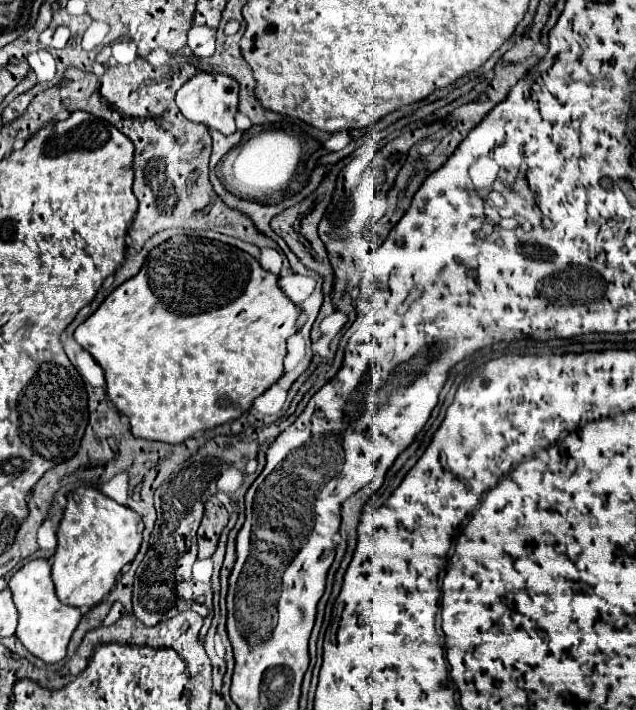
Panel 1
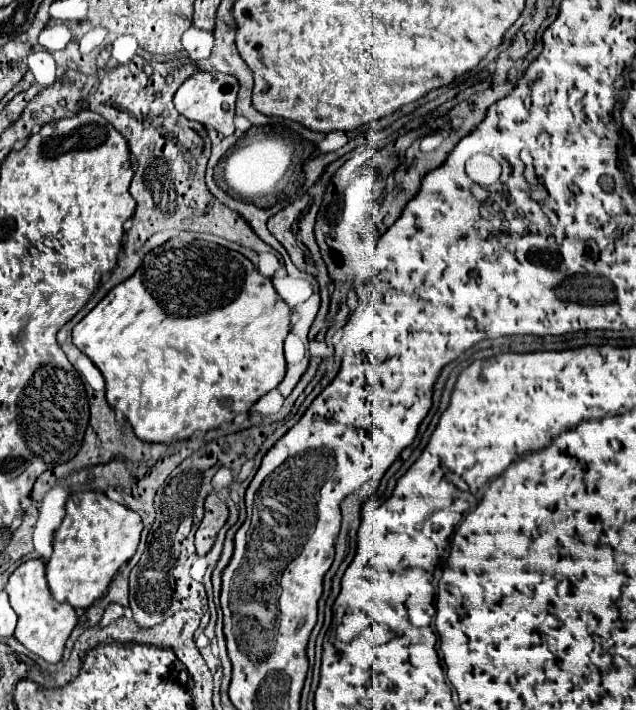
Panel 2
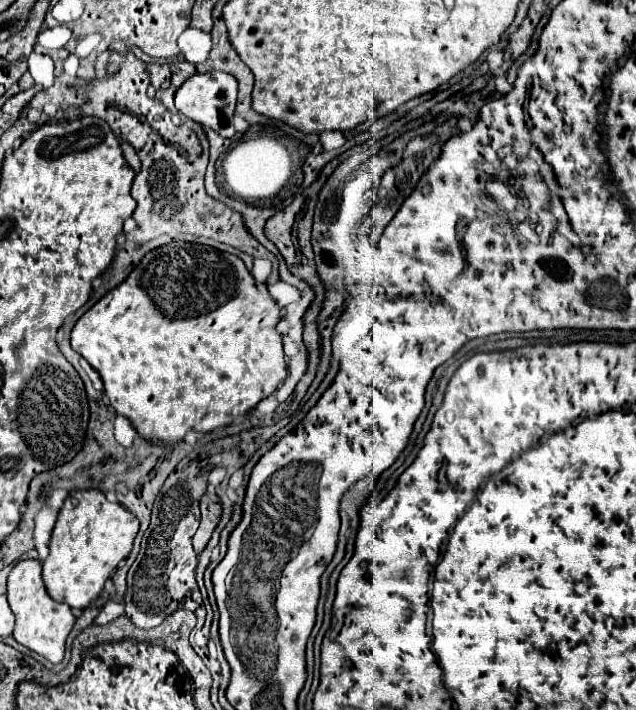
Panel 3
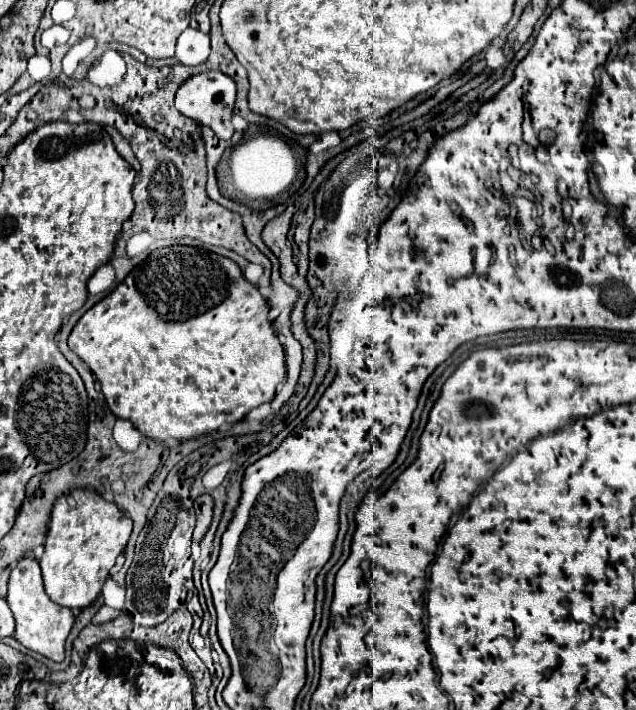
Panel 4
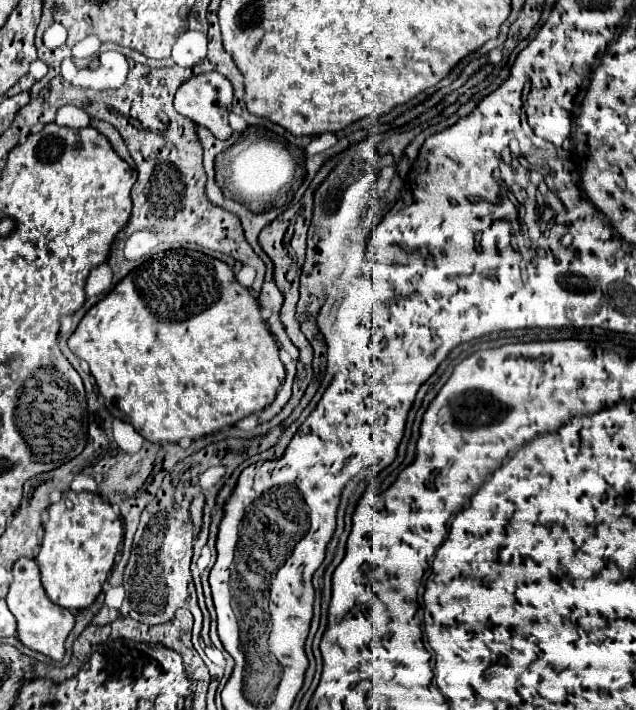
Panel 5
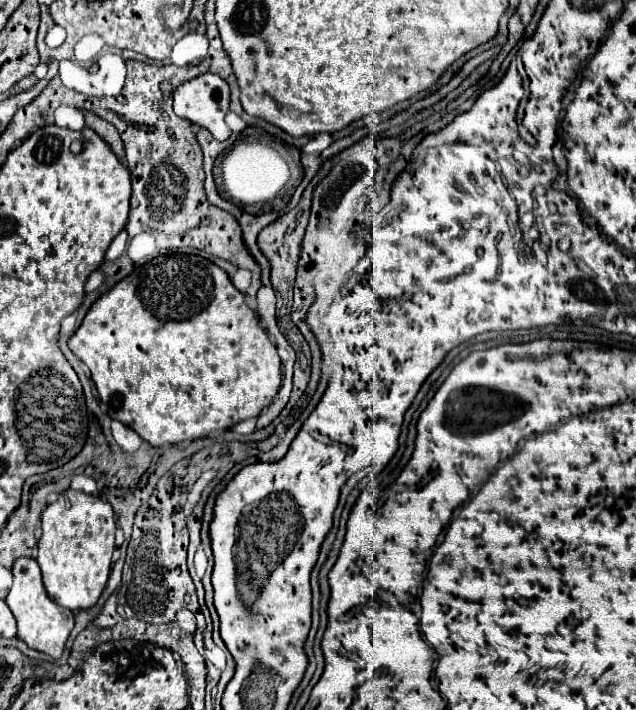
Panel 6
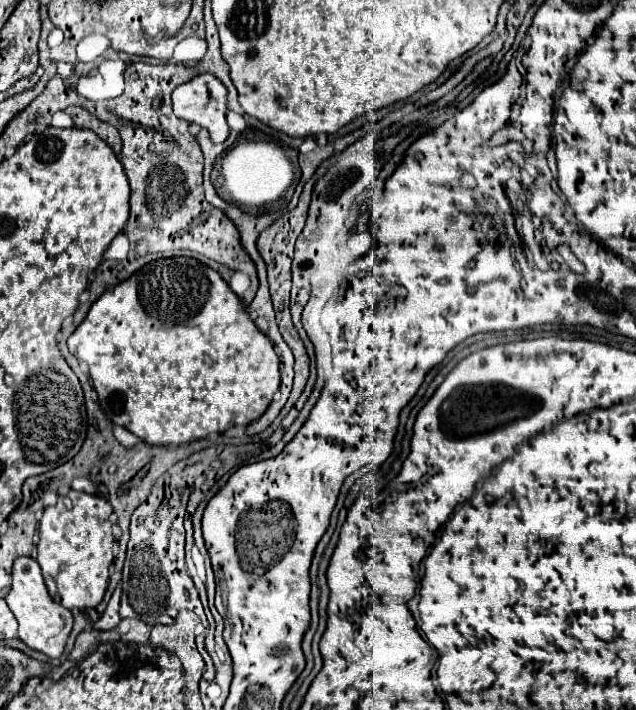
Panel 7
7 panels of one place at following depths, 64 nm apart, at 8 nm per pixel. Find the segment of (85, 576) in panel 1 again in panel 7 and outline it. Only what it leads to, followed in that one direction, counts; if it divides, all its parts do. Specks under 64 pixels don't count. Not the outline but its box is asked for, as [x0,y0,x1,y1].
[36,490,114,610]

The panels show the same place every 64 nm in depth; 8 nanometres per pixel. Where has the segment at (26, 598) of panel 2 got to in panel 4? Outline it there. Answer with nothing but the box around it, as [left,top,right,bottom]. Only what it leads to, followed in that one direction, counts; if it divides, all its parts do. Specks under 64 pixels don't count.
[6,558,74,662]

